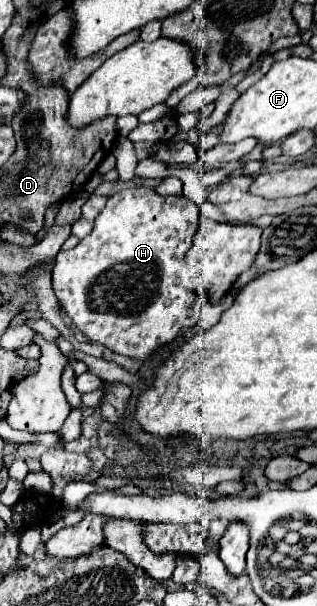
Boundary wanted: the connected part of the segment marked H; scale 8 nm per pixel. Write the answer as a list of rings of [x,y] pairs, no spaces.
[[[150,186],[126,188],[112,194],[106,202],[106,208],[94,220],[92,232],[82,238],[72,250],[58,252],[56,256],[52,290],[64,314],[68,314],[74,326],[88,340],[100,342],[118,354],[140,360],[150,358],[158,348],[182,336],[190,328],[190,318],[192,324],[198,322],[196,304],[200,298],[196,292],[186,290],[180,282],[180,268],[196,236],[198,218],[198,204],[182,194],[162,196]]]

